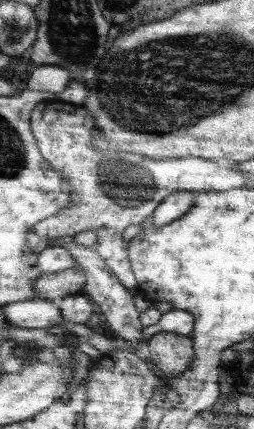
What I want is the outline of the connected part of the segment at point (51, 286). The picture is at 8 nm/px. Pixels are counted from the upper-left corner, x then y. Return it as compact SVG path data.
M76 268L61 273L43 274L40 279L36 279L34 290L40 299L50 300L60 306L65 297L80 293L83 285L84 276Z

